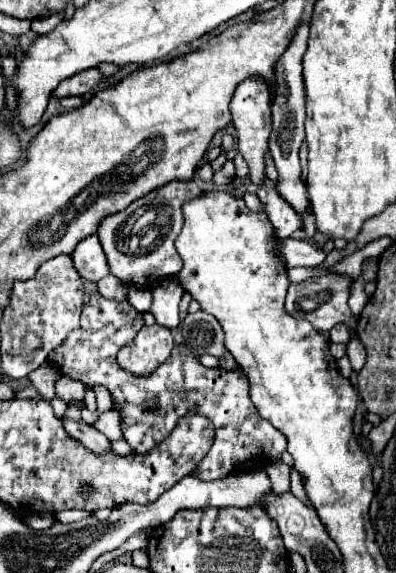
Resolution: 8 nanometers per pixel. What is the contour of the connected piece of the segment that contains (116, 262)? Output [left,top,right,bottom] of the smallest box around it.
[98,181,200,285]

